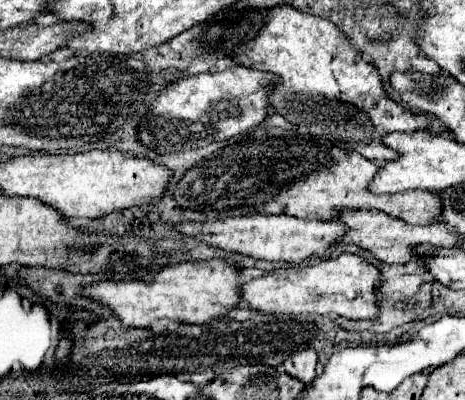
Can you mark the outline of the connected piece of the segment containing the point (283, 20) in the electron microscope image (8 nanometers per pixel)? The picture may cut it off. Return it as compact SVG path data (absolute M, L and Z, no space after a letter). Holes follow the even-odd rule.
M280 4L266 14L264 28L256 40L238 46L234 60L254 70L274 72L280 78L270 102L288 122L308 126L312 134L348 152L358 152L372 162L388 162L398 156L382 142L384 134L414 132L430 126L430 116L414 114L386 98L380 72L360 56L336 24L288 4ZM380 98L386 98L386 102L380 102Z

